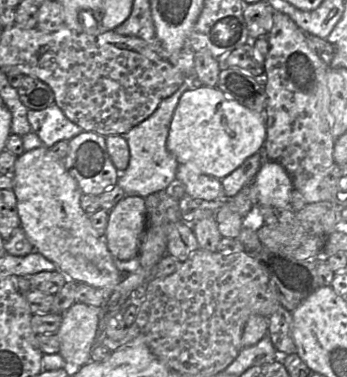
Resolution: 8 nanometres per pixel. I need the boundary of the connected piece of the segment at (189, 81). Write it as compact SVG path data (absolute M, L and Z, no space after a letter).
M194 74L187 76L178 90L163 99L147 119L123 135L129 145L130 159L127 168L120 172L117 185L126 195L141 196L145 199L154 192L165 190L176 179L179 163L166 147L171 120L182 94L187 90L194 90L201 86L201 82Z

